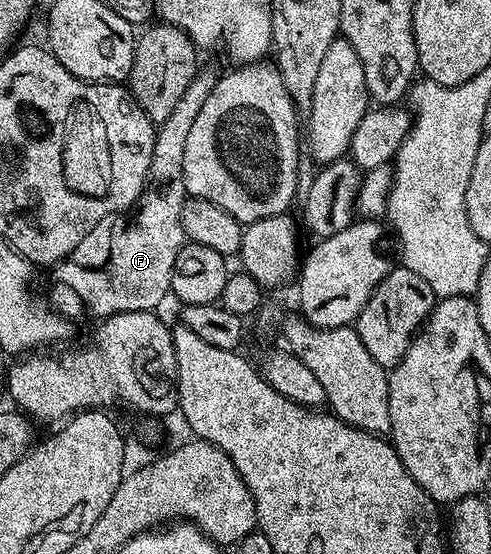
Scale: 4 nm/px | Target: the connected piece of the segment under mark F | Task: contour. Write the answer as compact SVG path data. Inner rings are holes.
M199 69L190 86L186 88L182 98L174 106L170 118L162 121L156 135L152 137L154 150L150 158L148 183L143 185L140 205L136 204L131 213L132 221L125 228L107 228L107 223L101 222L92 232L86 234L72 253L55 265L56 276L96 315L96 318L122 314L123 312L151 312L159 309L164 299L169 299L172 291L172 271L180 249L184 247L184 231L182 230L182 206L190 198L184 181L182 170L182 154L186 154L186 137L190 135L190 126L194 126L194 118L198 118L198 110L209 98L216 81L217 72Z

